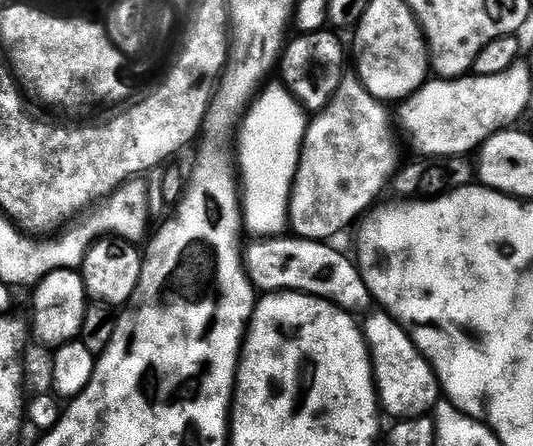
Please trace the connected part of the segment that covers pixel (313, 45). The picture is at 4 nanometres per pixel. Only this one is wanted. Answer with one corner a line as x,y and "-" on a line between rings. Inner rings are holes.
333,29
317,30
311,34
298,34
285,43
280,59
282,70
281,85
289,90
302,109
307,112
323,110
332,100
336,88
342,83
347,73
348,50
342,47
342,42
334,34

